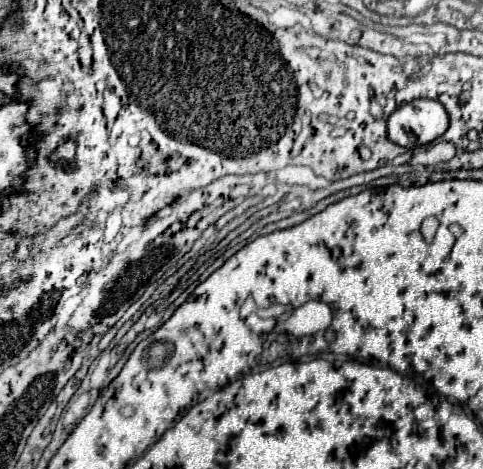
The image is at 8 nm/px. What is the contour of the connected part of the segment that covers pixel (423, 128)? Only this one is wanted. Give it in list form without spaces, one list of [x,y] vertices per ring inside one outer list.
[[[414,99],[388,117],[388,139],[406,149],[432,143],[446,129],[448,113],[432,99]]]

